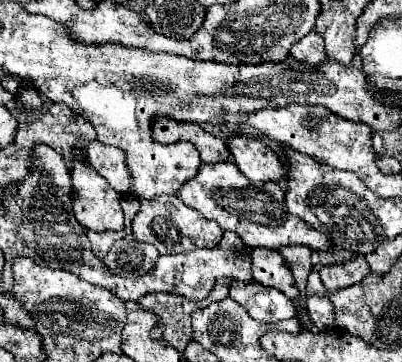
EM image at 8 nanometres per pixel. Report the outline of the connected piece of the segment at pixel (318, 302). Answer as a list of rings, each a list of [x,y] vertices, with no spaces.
[[[323,294],[310,295],[307,300],[307,310],[309,316],[313,318],[315,326],[319,330],[327,330],[335,326],[335,318],[333,318],[333,304],[329,302],[329,298]]]

